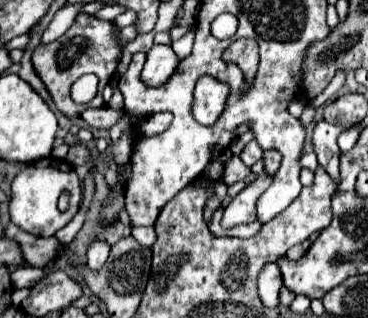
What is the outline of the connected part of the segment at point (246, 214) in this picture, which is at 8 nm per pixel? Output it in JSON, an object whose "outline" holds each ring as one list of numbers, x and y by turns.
{"outline":[[259,175,253,179,233,201,225,207,221,225,223,227,235,227,239,223,253,223,255,221,255,203,261,197,261,193,271,185,269,175]]}

